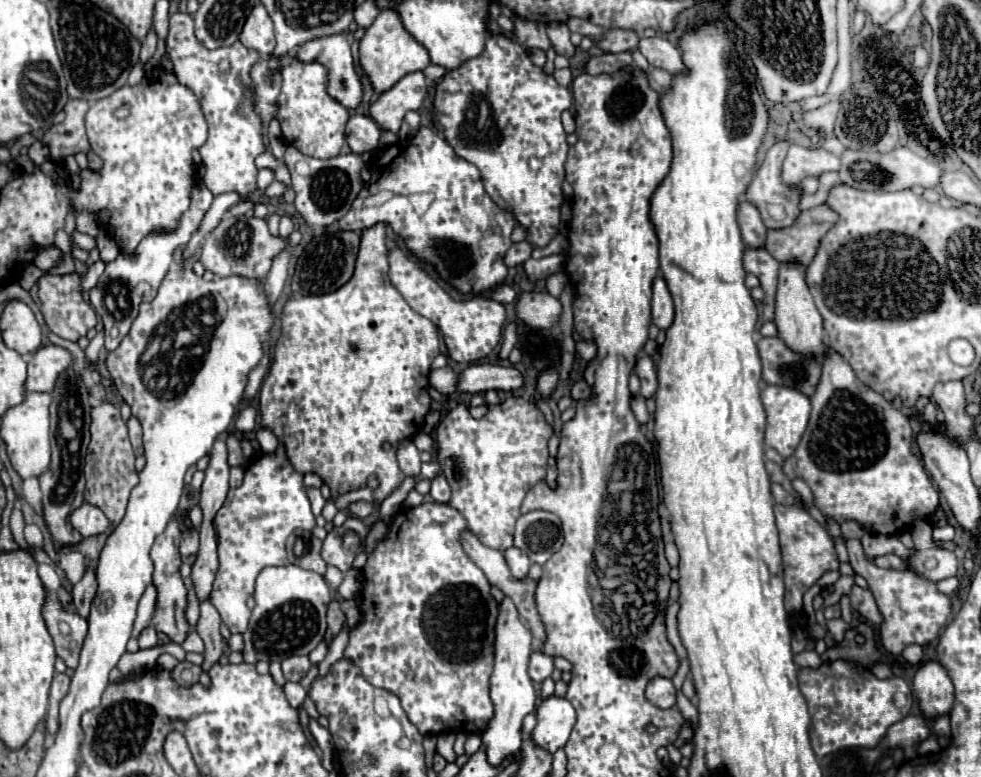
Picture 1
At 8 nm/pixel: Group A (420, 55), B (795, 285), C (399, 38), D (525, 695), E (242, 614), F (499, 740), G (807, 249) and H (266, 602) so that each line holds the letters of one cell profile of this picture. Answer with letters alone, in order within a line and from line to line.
A C
B
D F
E
G
H

